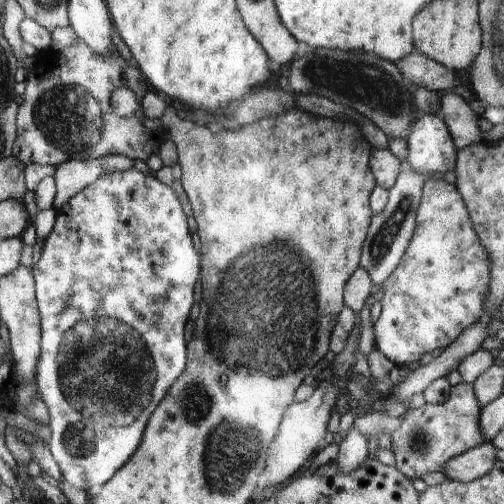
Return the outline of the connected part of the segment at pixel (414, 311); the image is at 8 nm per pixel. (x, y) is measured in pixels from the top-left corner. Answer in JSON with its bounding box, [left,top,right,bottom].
[374,178,490,366]

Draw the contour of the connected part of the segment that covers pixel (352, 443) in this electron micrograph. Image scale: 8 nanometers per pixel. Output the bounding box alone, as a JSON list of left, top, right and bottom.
[334,429,369,473]

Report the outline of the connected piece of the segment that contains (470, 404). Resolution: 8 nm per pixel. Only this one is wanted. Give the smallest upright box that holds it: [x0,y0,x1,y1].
[391,382,487,480]

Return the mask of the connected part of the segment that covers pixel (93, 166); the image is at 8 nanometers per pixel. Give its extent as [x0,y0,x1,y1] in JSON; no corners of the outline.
[52,155,133,211]

